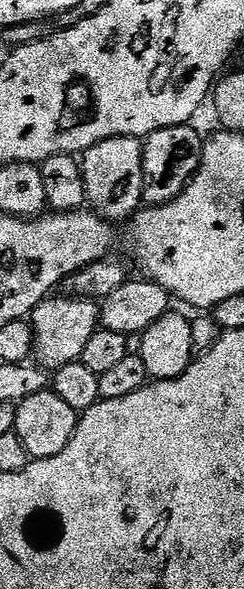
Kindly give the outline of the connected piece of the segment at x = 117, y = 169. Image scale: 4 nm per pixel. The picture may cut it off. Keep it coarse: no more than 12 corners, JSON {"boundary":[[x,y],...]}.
{"boundary":[[108,138],[80,159],[88,205],[106,222],[142,209],[140,138]]}

